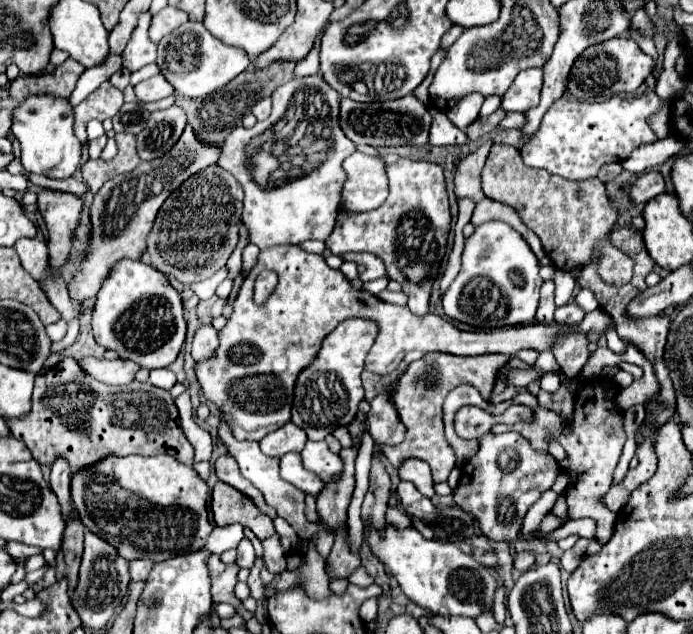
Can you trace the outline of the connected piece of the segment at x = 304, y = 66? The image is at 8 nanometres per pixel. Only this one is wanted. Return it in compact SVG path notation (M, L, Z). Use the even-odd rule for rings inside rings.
M325 25L320 31L315 45L312 48L312 51L306 56L306 58L302 61L296 63L296 67L294 73L297 77L306 77L311 76L319 73L319 51L320 51L320 44L321 38L325 33L327 25Z

